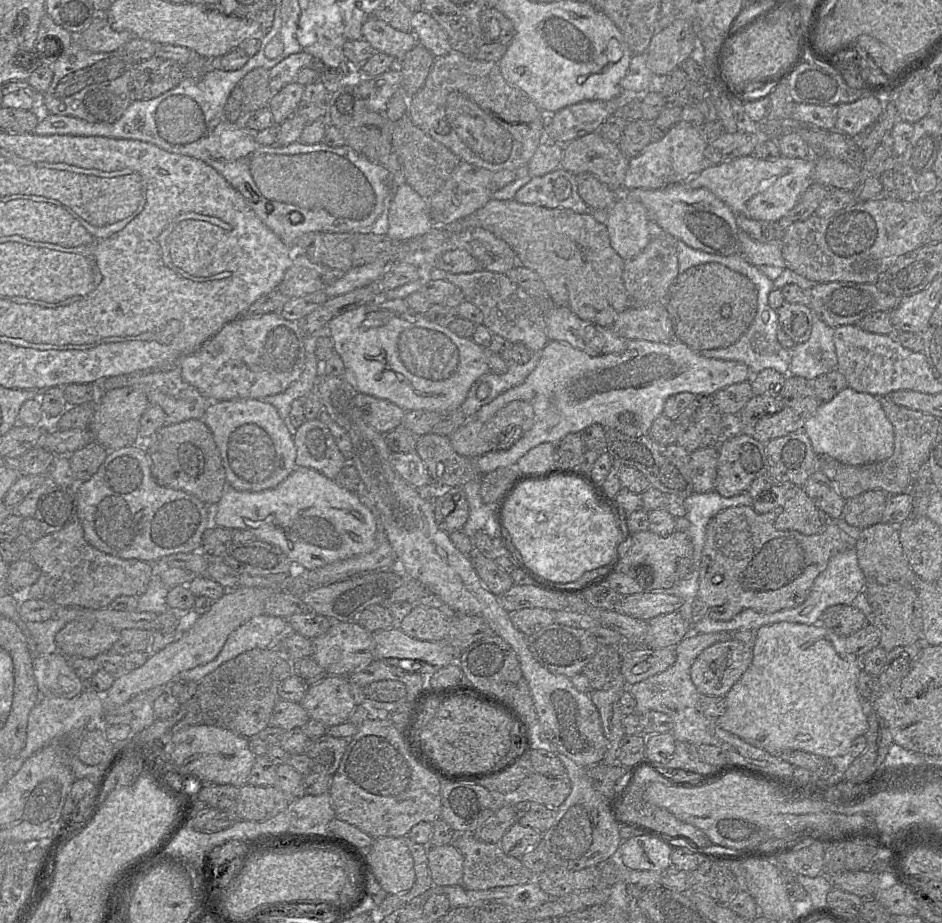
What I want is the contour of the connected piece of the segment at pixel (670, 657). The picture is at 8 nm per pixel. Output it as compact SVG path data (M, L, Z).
M627 647L622 653L621 674L628 685L667 670L676 661L674 648Z

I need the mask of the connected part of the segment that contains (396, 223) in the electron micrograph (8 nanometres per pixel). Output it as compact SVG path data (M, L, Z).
M404 182L394 191L385 224L386 235L396 243L426 234L433 222L427 200Z

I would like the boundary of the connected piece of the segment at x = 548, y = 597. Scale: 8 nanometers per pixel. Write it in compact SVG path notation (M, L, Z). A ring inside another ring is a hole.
M513 585L498 596L501 606L509 613L526 608L543 608L552 611L567 609L567 596L541 589L535 585Z

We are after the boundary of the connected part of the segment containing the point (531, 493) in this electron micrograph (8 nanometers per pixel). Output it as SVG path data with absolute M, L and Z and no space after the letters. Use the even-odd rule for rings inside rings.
M571 476L520 481L503 503L502 520L509 545L515 553L538 575L555 582L572 583L585 572L602 567L613 558L615 547L621 539L612 512L597 503L591 488L584 481Z

